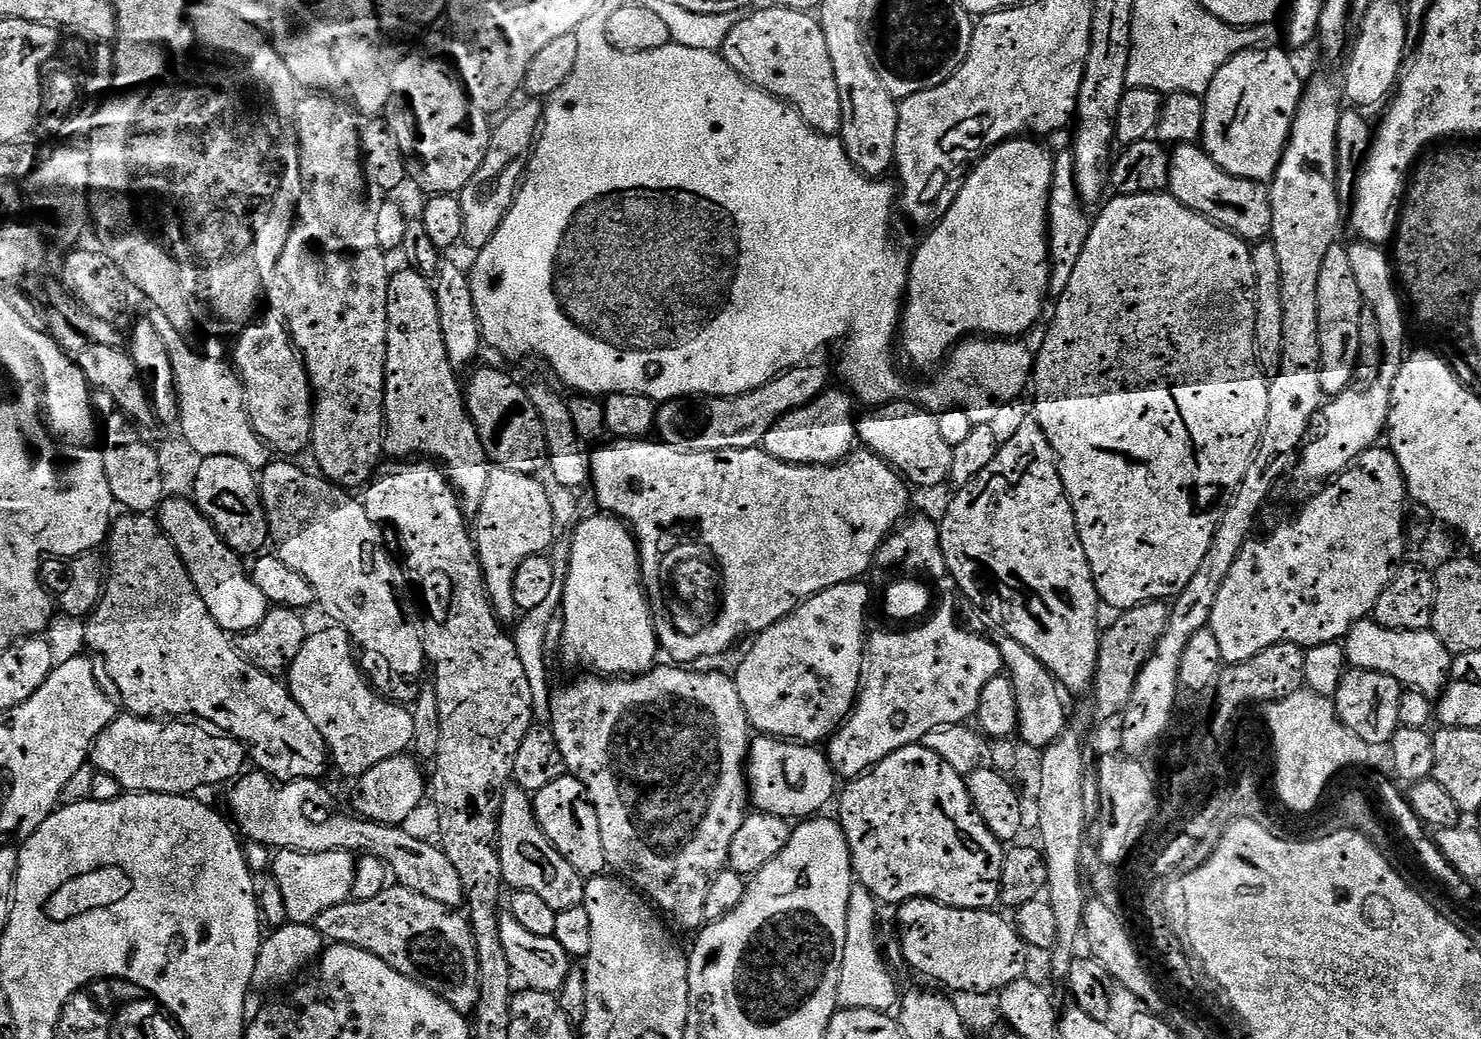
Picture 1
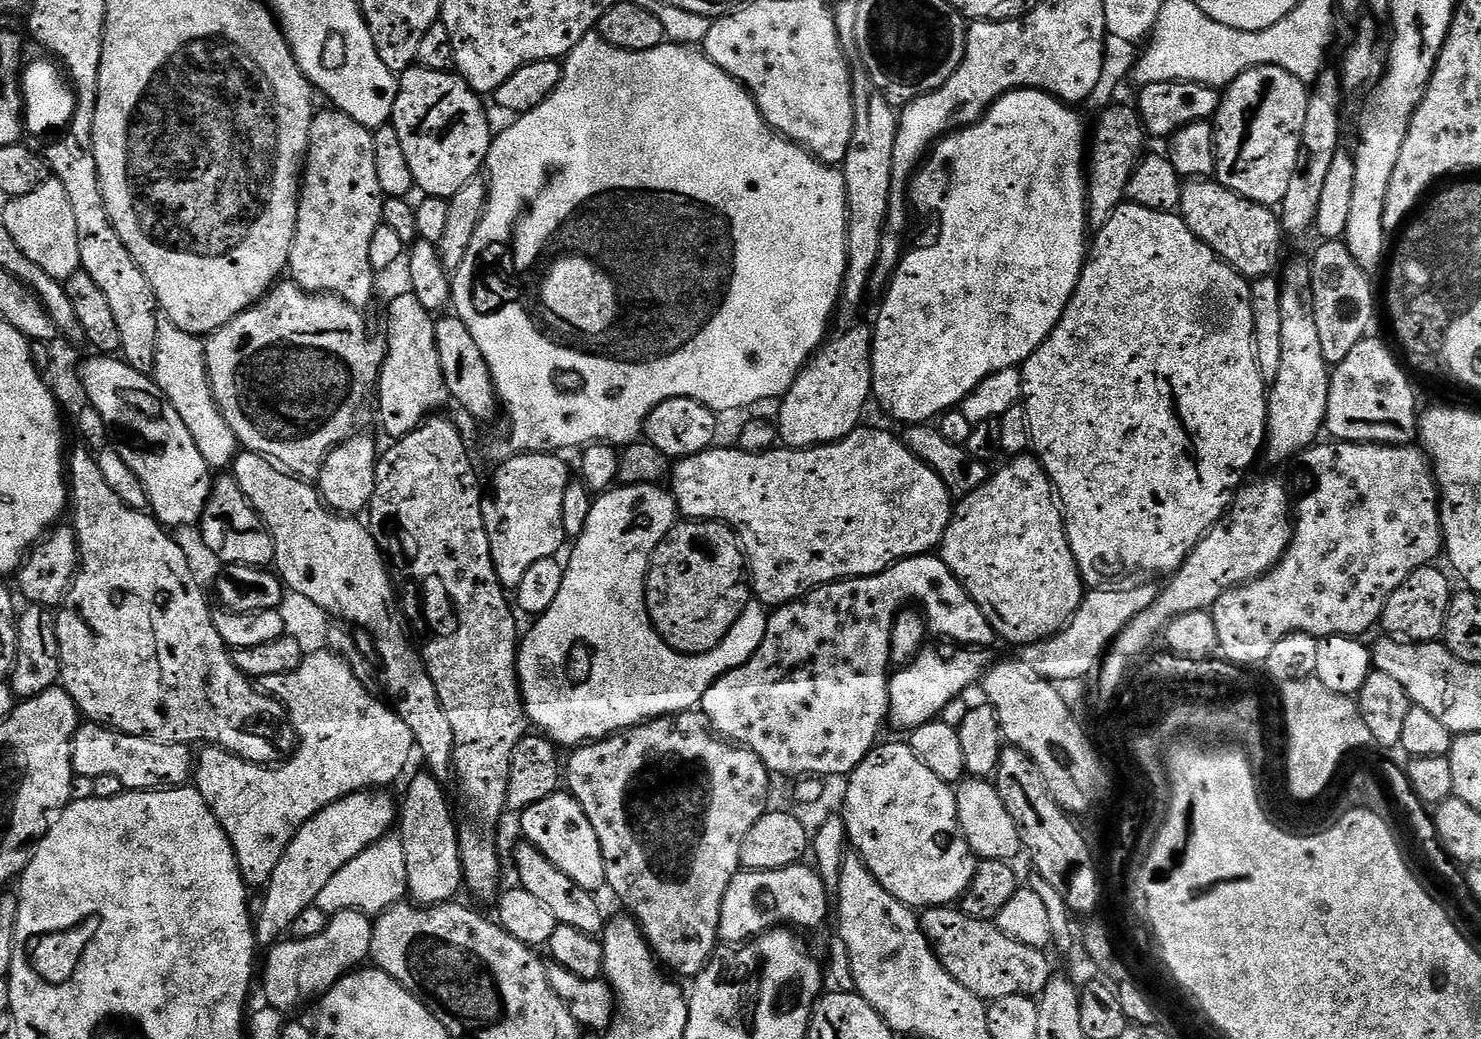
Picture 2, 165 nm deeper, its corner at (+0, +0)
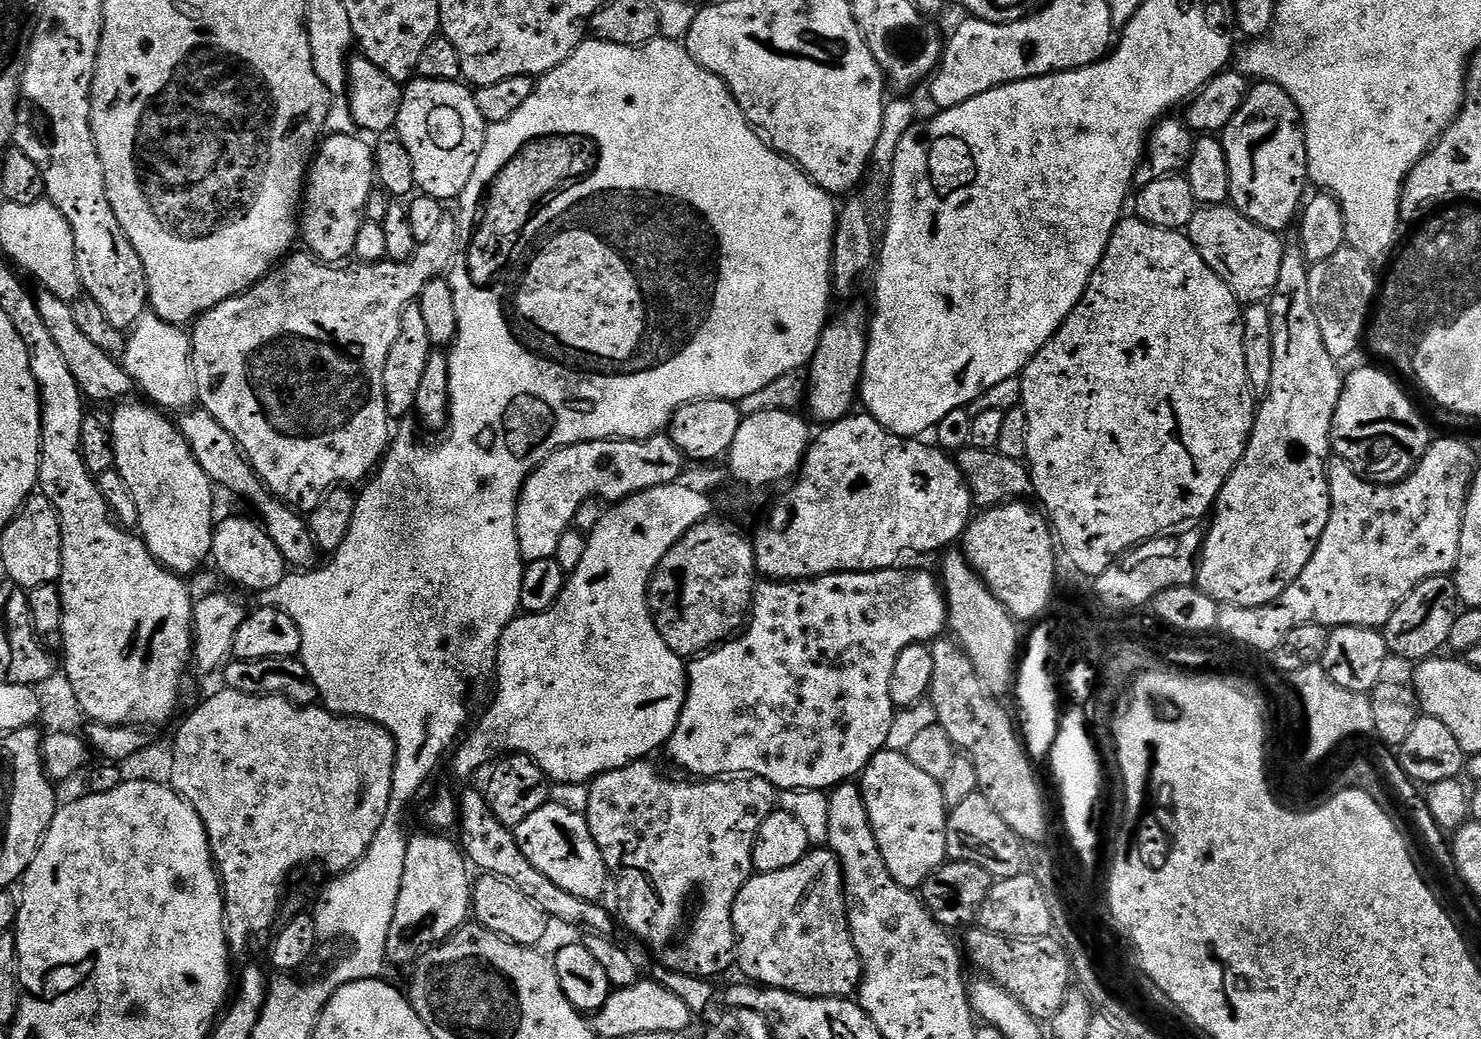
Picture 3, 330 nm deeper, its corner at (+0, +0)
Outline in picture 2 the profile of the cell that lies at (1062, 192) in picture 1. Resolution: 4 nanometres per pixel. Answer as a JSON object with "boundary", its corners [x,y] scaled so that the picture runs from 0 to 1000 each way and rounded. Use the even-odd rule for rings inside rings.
{"boundary":[[[757,98],[750,102],[739,113],[740,124],[736,127],[736,141],[733,146],[733,172],[735,175],[735,218],[742,221],[751,209],[751,203],[760,195],[762,176],[768,155],[773,149],[774,128],[769,107],[761,104]]]}

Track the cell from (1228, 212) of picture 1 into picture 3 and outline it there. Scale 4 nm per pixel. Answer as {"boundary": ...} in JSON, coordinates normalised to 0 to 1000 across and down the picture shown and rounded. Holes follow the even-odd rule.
{"boundary":[[[819,196],[808,199],[806,210],[802,215],[801,226],[809,244],[812,244],[814,256],[817,256],[817,260],[831,275],[833,287],[838,294],[852,293],[858,286],[863,275],[863,263],[866,260],[868,232],[865,224],[849,218],[829,196]]]}

